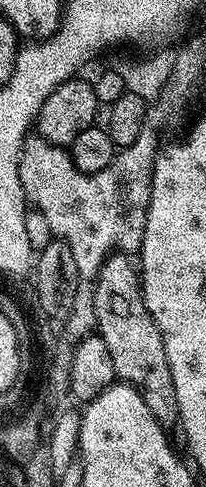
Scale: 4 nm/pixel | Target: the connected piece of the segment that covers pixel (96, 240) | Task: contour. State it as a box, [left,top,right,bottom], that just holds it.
[19,125,161,279]

